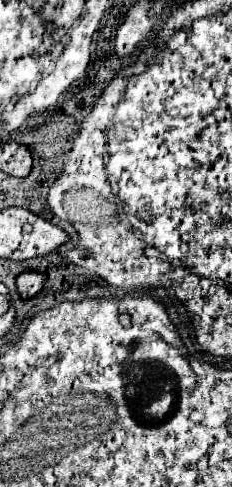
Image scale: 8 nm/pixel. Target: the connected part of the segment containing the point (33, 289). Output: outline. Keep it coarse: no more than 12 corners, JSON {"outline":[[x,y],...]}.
{"outline":[[25,271],[17,277],[21,297],[35,297],[43,289],[43,275]]}

